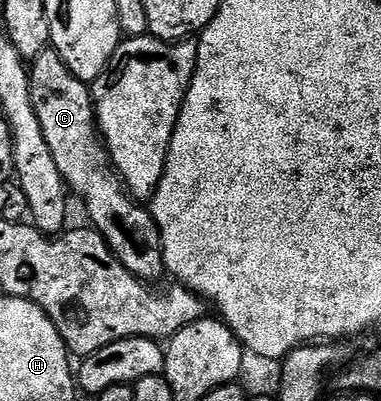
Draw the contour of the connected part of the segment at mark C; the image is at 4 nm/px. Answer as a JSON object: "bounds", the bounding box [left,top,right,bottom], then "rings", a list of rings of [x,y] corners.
{"bounds":[28,47,168,283],"rings":[[[49,47],[46,51],[42,51],[42,55],[38,55],[30,62],[30,76],[28,78],[30,83],[30,99],[34,103],[34,111],[38,115],[38,123],[42,123],[42,135],[46,135],[46,143],[50,147],[50,151],[54,155],[54,163],[58,167],[58,171],[62,171],[65,183],[68,184],[69,190],[73,194],[76,193],[84,200],[84,205],[88,208],[88,217],[91,228],[96,229],[102,235],[102,239],[106,239],[106,243],[110,247],[110,251],[114,251],[114,255],[118,259],[118,263],[122,263],[122,267],[126,267],[126,271],[130,271],[130,275],[134,275],[145,283],[157,283],[163,277],[166,277],[168,268],[164,262],[164,248],[160,242],[160,232],[156,226],[156,221],[152,218],[151,208],[145,207],[141,202],[135,200],[131,193],[124,188],[124,182],[120,179],[120,174],[116,171],[116,166],[112,164],[112,158],[108,156],[108,150],[104,148],[104,142],[100,136],[99,129],[96,128],[96,104],[92,101],[92,90],[82,79],[78,79],[74,75],[74,71],[70,71],[70,67],[66,67],[66,63],[62,59],[62,55],[58,55],[55,49]]]}

